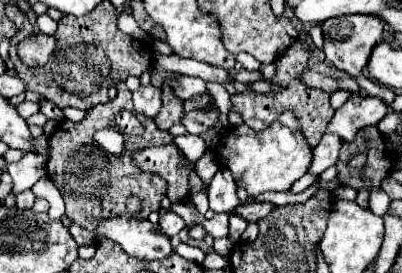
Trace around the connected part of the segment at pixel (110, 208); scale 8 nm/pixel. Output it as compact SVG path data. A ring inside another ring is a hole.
M125 82L117 84L117 98L99 104L91 108L81 122L71 122L63 120L57 128L55 134L51 136L51 156L47 160L47 174L61 192L65 206L67 206L67 216L79 224L81 228L93 232L91 220L103 220L103 218L115 218L115 216L127 216L127 198L129 196L139 196L141 198L141 212L139 218L147 218L151 212L159 210L161 196L167 190L167 182L159 174L145 174L133 164L133 152L143 150L149 146L161 146L171 144L173 136L169 132L159 132L155 128L153 120L141 118L141 124L145 132L141 136L125 136L125 156L115 158L109 156L105 150L101 150L93 142L93 134L101 128L111 128L115 126L115 114L123 108L129 110L131 104L131 92L127 90Z

